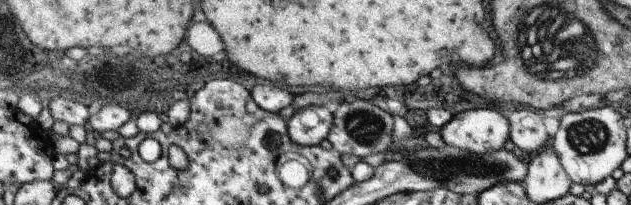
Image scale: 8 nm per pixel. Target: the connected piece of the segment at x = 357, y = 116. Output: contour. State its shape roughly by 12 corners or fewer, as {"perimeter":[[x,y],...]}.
{"perimeter":[[368,100],[334,113],[327,140],[366,158],[394,142],[394,118]]}

